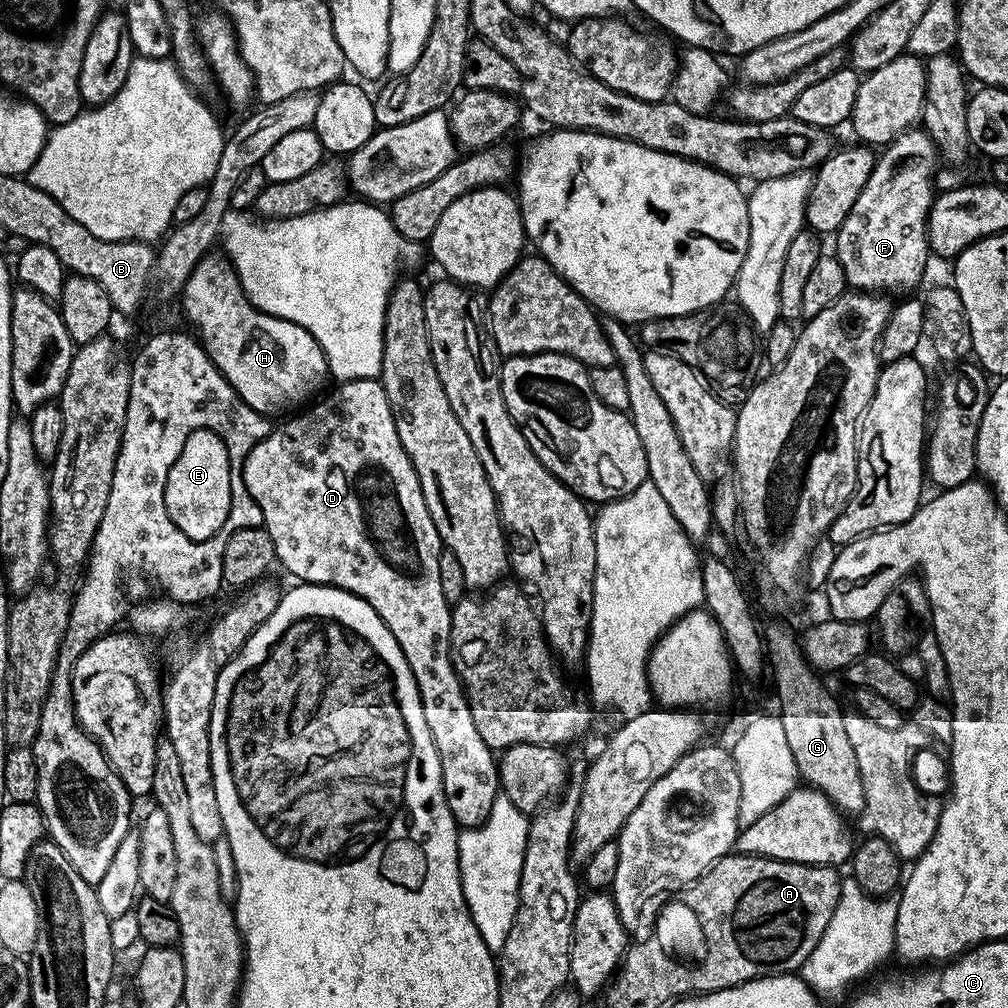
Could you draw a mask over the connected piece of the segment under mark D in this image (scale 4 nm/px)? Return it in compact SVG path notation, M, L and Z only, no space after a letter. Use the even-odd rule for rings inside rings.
M379 379L346 380L336 387L340 388L334 389L325 400L317 399L307 410L280 422L285 422L285 424L280 424L277 428L275 425L269 431L268 437L262 442L258 442L258 446L254 446L254 450L250 450L244 463L246 490L250 490L250 498L254 498L254 502L258 502L258 510L262 510L262 518L264 519L262 527L268 531L270 538L274 538L274 550L279 567L284 567L290 575L297 576L295 578L297 581L305 584L325 584L331 588L341 588L358 598L362 598L376 611L378 618L382 618L382 622L386 622L390 634L394 634L394 638L414 674L414 682L418 686L418 694L422 698L422 714L426 714L426 726L430 726L430 738L434 738L434 746L438 750L438 758L442 762L442 786L446 794L446 802L450 806L450 814L461 829L477 828L490 814L490 806L494 804L500 792L500 773L498 760L493 749L488 748L486 742L482 742L482 734L478 734L478 726L474 726L474 718L468 705L468 696L464 693L460 676L452 665L452 647L450 646L452 609L446 594L442 594L442 582L438 575L438 558L442 551L440 535L430 518L430 510L426 510L426 498L422 498L422 486L418 482L418 474L398 438L398 430L394 426L394 414L390 410L390 402L386 398L383 384L380 383Z

